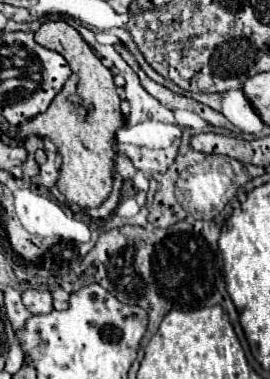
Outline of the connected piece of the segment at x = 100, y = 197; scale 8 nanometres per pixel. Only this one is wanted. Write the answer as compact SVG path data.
M49 20L45 22L37 32L35 32L35 40L37 44L59 52L71 66L73 74L69 76L69 80L65 82L63 90L53 98L53 104L47 108L47 112L43 112L41 116L35 116L33 120L29 120L27 132L21 136L29 136L35 134L39 138L51 138L53 144L57 146L59 154L61 154L61 176L57 180L57 188L59 192L71 202L77 204L81 208L97 208L103 204L103 200L107 200L107 196L113 190L113 166L115 166L115 132L123 126L123 114L119 110L121 98L117 94L115 82L113 82L113 74L109 68L105 68L101 64L101 60L93 54L91 46L81 38L81 34L69 26L63 20Z

